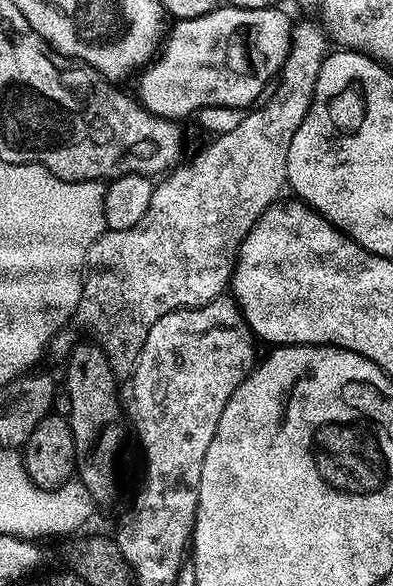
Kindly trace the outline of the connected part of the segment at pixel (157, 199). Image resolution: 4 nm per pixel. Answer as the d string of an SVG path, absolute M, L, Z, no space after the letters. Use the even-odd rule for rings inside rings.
M314 22L301 23L292 28L289 32L289 52L285 58L285 64L279 72L279 80L281 84L268 92L269 100L262 107L254 106L248 113L242 114L239 125L235 125L235 129L231 129L231 133L223 133L216 136L190 163L182 162L180 165L172 168L153 188L149 203L145 207L143 217L139 217L139 221L135 221L135 225L131 225L129 229L119 229L111 231L106 229L104 233L91 245L89 257L87 260L87 270L83 275L81 284L81 300L77 306L76 322L79 321L87 330L90 331L92 342L100 347L101 351L107 357L107 361L111 365L113 374L118 377L128 377L133 372L135 361L139 357L139 353L143 349L143 341L147 341L147 329L151 329L151 325L155 325L155 321L159 321L159 317L163 317L172 311L180 311L183 307L202 307L207 305L213 299L220 299L226 294L227 288L230 286L233 278L233 264L237 260L237 250L241 248L241 243L245 239L245 234L250 230L253 222L271 206L278 202L277 195L287 187L287 149L291 149L291 137L295 137L295 129L299 129L299 125L303 125L303 117L307 117L307 109L309 103L313 99L315 93L315 81L319 81L319 69L323 65L327 54L327 37Z

